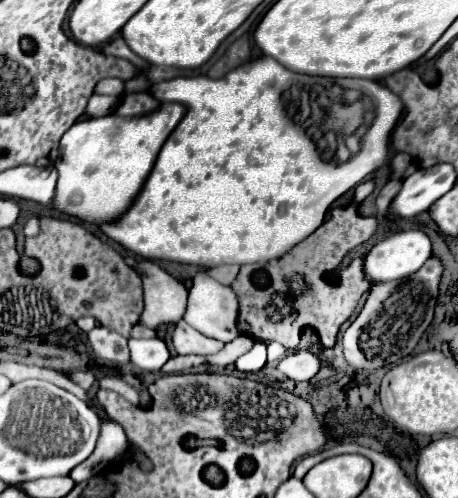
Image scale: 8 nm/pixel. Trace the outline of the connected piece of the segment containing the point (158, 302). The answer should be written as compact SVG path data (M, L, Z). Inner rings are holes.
M140 260L134 270L144 284L144 312L140 324L156 328L160 324L176 324L184 316L188 290L152 260Z

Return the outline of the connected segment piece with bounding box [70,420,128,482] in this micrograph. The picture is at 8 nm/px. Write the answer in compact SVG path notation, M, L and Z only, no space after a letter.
M102 420L102 432L100 432L100 440L98 440L96 450L92 452L92 456L88 456L88 460L84 460L84 464L76 466L70 472L70 476L74 478L74 482L84 482L88 478L92 478L102 468L106 468L108 462L118 452L122 452L126 446L128 446L128 438L126 438L122 426L112 420Z

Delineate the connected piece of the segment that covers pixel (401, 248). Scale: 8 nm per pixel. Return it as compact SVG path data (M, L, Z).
M402 230L380 240L364 258L364 272L370 282L400 280L430 258L430 238L420 230Z

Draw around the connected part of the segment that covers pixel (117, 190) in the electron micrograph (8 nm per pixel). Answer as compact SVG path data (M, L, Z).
M164 102L158 110L136 118L110 114L76 122L60 140L60 158L56 160L58 182L48 208L94 226L118 220L140 194L162 144L182 116L184 106Z

